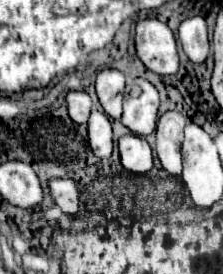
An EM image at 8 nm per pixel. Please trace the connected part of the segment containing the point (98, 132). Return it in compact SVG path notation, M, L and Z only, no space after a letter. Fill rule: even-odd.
M93 109L89 119L89 147L99 159L109 159L113 153L113 131L111 121L103 111Z

